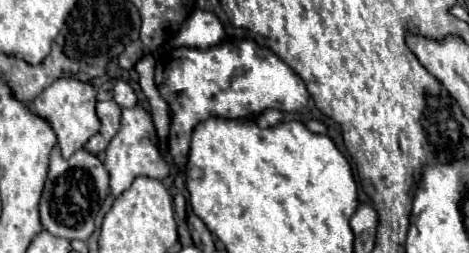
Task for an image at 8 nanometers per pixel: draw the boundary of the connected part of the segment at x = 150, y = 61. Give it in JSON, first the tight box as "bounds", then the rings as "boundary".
{"bounds":[136,55,162,99],"boundary":[[[144,55],[138,63],[136,63],[136,71],[140,75],[140,87],[144,91],[144,95],[148,99],[162,99],[156,85],[154,85],[154,57],[152,55]]]}

